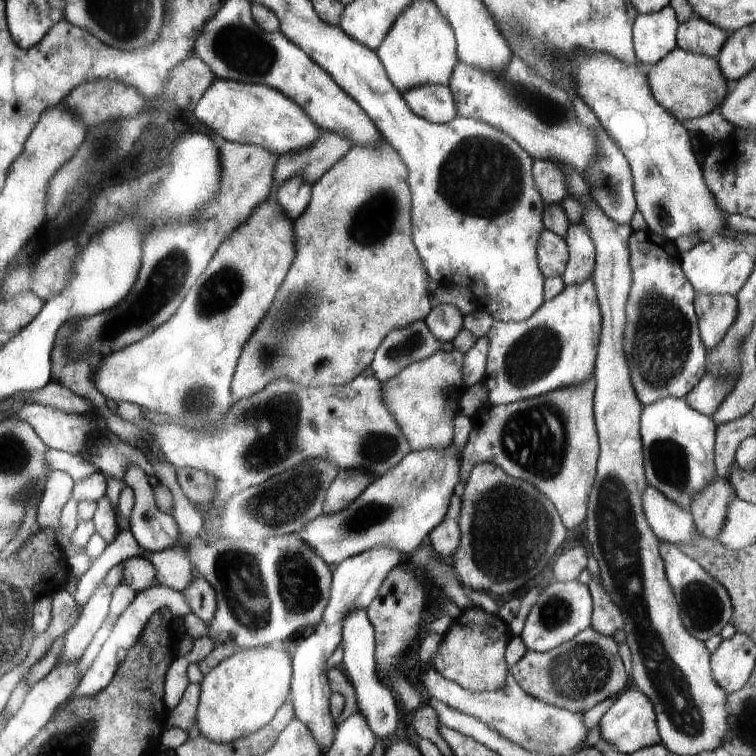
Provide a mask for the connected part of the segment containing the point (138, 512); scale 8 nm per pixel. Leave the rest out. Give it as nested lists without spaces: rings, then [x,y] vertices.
[[[138,465],[129,466],[124,479],[137,494],[131,531],[146,550],[146,556],[180,545],[175,514],[162,512],[158,508],[156,488],[152,486],[146,471]]]

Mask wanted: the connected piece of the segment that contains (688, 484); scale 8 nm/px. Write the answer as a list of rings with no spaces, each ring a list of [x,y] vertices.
[[[659,398],[641,412],[641,438],[644,440],[645,474],[650,485],[692,512],[691,498],[710,484],[718,474],[716,461],[717,424],[700,414],[687,400]]]

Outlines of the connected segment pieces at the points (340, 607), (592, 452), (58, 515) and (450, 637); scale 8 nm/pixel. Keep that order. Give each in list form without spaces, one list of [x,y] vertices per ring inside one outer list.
[[[375,546],[373,549],[362,551],[360,554],[347,558],[334,566],[333,588],[330,594],[330,602],[323,614],[322,622],[318,624],[316,632],[304,640],[292,654],[294,658],[293,682],[290,698],[295,710],[295,719],[305,723],[309,732],[320,747],[322,755],[329,752],[335,740],[337,723],[329,709],[331,690],[327,681],[325,668],[328,657],[334,650],[340,648],[340,636],[345,614],[354,607],[367,608],[376,598],[381,584],[386,580],[390,571],[405,562],[403,554],[395,548]]]
[[[592,374],[581,383],[548,391],[536,398],[507,405],[492,405],[487,402],[480,406],[471,416],[472,432],[469,434],[466,446],[461,450],[461,482],[456,494],[463,493],[466,476],[472,469],[482,463],[494,463],[507,475],[538,486],[538,490],[547,495],[561,513],[562,522],[574,533],[578,524],[584,522],[586,502],[589,502],[588,494],[592,492],[597,478],[597,462],[600,460],[600,434],[598,434],[596,411],[594,411],[595,394],[596,384]]]
[[[50,470],[48,474],[47,487],[39,502],[38,520],[42,528],[58,530],[61,527],[63,510],[70,498],[73,497],[76,484],[74,483],[74,477],[66,471]]]
[[[465,605],[464,614],[466,618],[462,618],[460,626],[454,624],[449,626],[446,633],[443,635],[443,642],[440,644],[438,652],[433,659],[433,667],[445,678],[459,684],[463,689],[480,692],[480,691],[495,691],[504,686],[506,680],[510,677],[506,676],[508,668],[506,668],[506,660],[504,660],[504,652],[508,646],[508,628],[507,624],[497,615],[488,614],[484,609]]]

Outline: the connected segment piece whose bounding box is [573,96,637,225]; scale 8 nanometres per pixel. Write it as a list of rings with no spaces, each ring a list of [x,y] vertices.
[[[576,96],[573,97],[573,103],[577,119],[583,125],[596,127],[599,132],[598,154],[596,154],[597,161],[588,168],[588,176],[585,179],[588,181],[590,195],[608,218],[615,220],[620,225],[630,225],[632,216],[634,216],[634,212],[637,210],[630,165],[622,154],[622,151],[618,148],[618,145],[608,136],[603,127],[600,126],[599,120],[593,115],[590,107],[586,106],[580,97]]]

